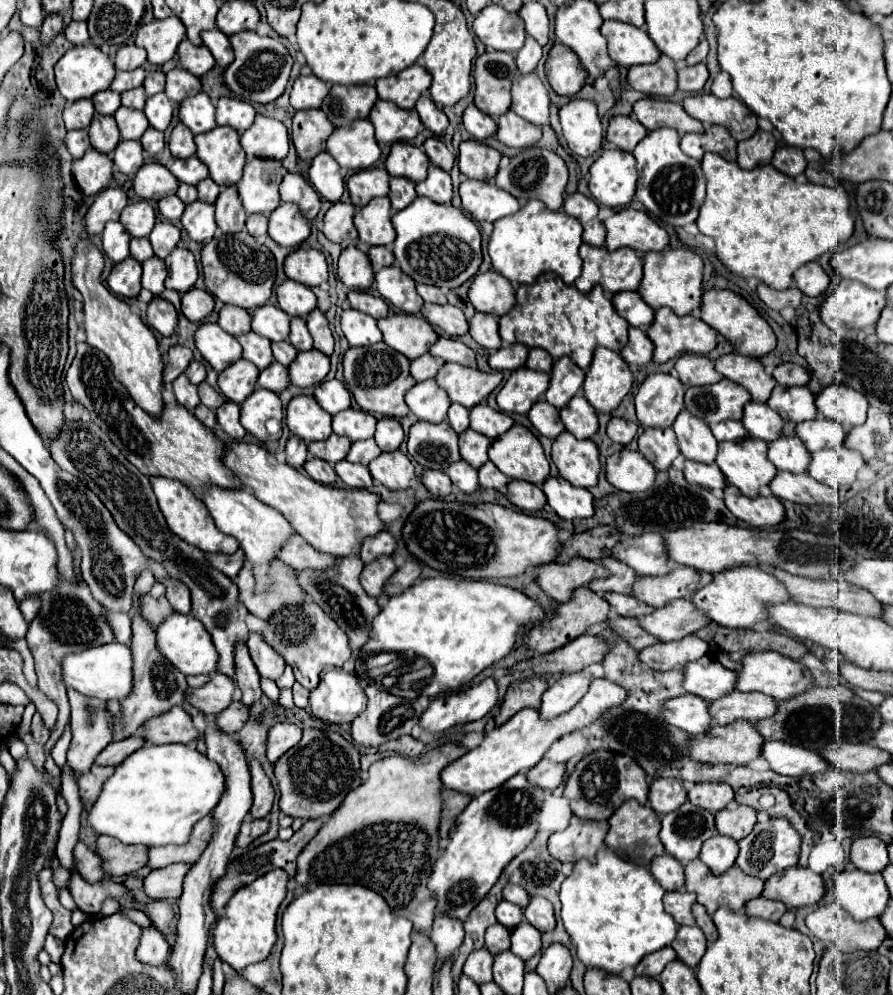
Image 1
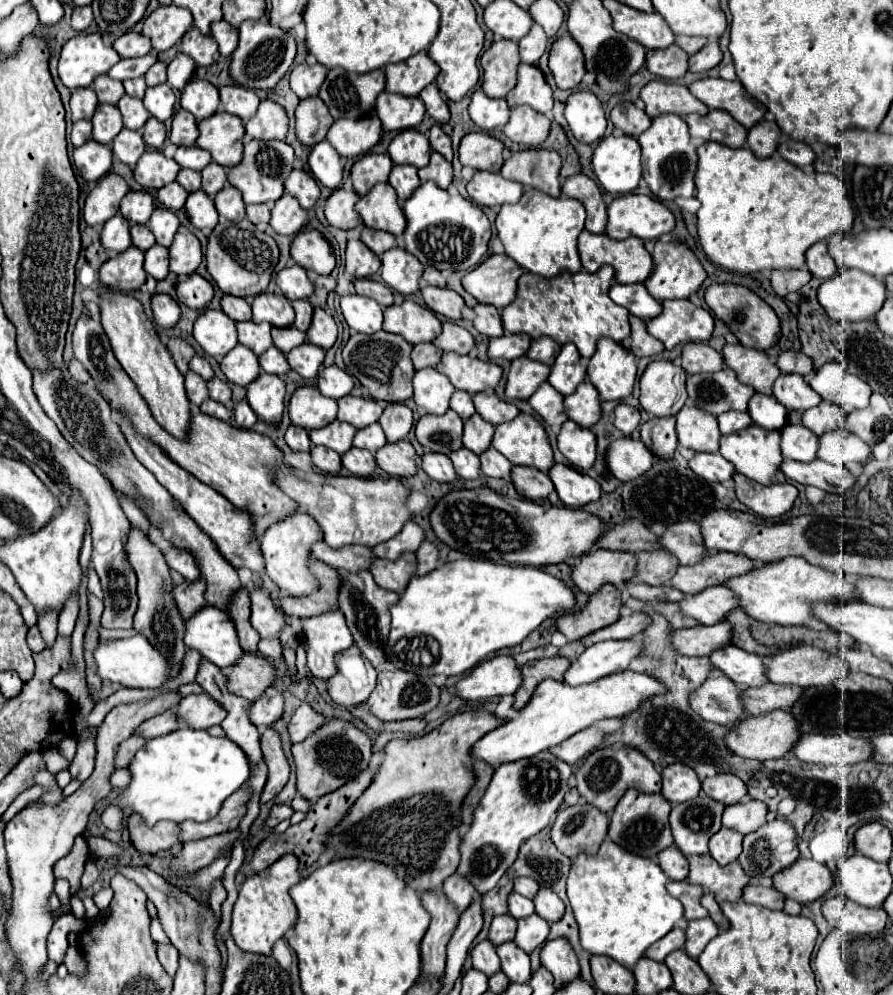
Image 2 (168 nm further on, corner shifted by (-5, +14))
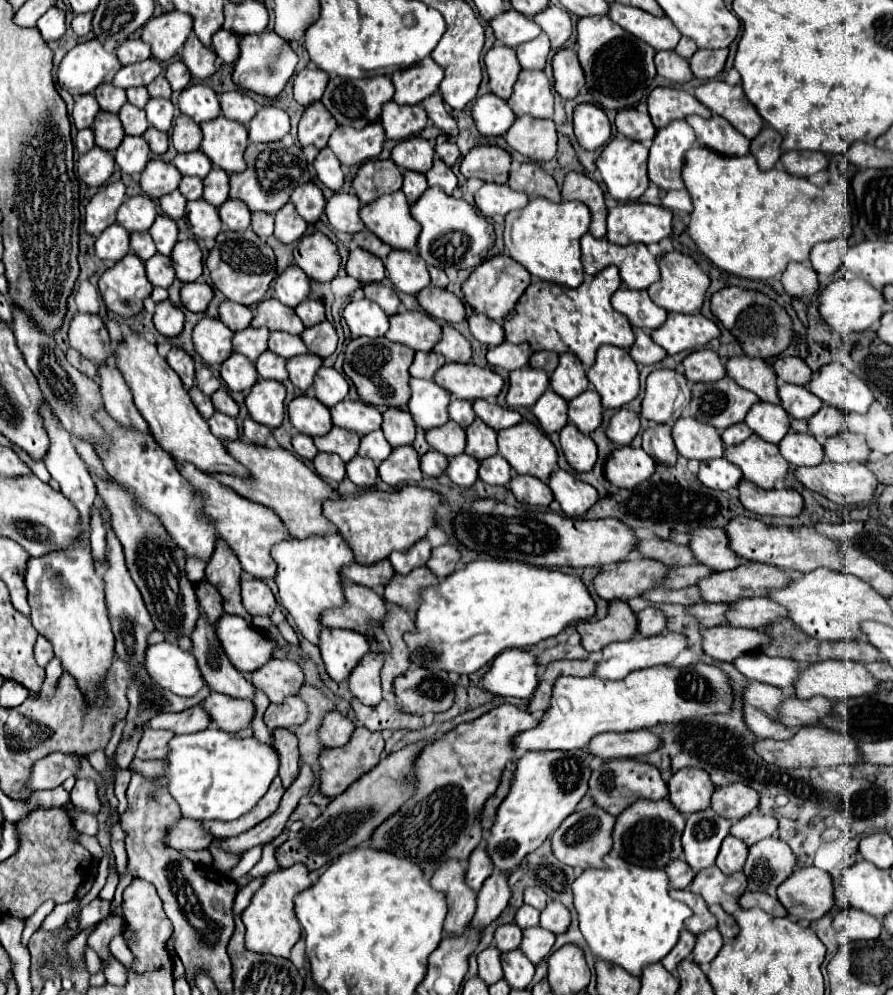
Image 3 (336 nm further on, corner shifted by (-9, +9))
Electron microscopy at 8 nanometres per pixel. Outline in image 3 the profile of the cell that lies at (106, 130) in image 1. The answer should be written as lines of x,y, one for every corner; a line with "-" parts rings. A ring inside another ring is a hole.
111,112
97,114
95,124
93,124
93,132
95,132
95,144
103,150
109,150
109,152
115,152
125,136
119,116
111,114

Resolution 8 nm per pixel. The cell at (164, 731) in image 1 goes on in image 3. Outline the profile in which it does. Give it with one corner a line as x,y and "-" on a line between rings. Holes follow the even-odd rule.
211,692
203,700
201,706
209,714
211,722
219,730
225,730
225,732
243,730
251,722
251,718
255,714
253,702
235,700
235,698
229,698
225,694
219,694
219,692

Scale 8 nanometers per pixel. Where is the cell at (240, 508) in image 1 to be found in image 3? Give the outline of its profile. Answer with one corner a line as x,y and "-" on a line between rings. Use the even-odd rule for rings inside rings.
323,534
323,536
309,536
303,540
289,538
271,548
271,556
277,564
275,582
279,586
281,604
293,616
301,634
311,642
317,644
321,624
317,622
319,614
325,608
339,608
343,606
343,590
339,570
345,564
353,562
353,554
347,548
345,540
339,534

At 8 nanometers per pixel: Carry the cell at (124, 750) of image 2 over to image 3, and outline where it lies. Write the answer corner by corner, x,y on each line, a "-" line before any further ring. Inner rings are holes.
147,728
143,732
143,738
139,742
135,758
139,758
139,760
161,760
161,758
165,758
165,750
169,750
167,742
171,738
173,738
173,734
169,734
169,730

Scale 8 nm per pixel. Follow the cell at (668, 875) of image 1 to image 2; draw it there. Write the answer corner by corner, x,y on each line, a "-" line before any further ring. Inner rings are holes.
675,845
659,853
659,865
665,871
665,875
669,879
673,879
673,881
687,879
687,875
689,875
687,859
685,859
685,855

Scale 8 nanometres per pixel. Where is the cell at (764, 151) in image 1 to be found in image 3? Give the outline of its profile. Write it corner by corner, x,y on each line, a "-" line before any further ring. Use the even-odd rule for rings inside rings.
765,126
759,136
751,140
751,154
761,170
771,170
781,156
781,134
771,126

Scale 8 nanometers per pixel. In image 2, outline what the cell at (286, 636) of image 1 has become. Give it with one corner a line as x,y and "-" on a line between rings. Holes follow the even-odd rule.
329,611
317,617
303,619
307,667
313,677
329,679
337,673
333,657
353,645
353,637
345,623
345,615

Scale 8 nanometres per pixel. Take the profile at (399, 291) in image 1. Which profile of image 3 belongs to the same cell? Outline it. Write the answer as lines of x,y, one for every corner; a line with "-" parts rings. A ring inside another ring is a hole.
393,250
393,254
389,254
389,258
385,260
385,268
393,286
405,294
417,294
419,290
429,286
427,264
419,254

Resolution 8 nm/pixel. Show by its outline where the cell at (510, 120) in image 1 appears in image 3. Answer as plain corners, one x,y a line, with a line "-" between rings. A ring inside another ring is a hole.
519,116
505,140
511,148
535,162
547,162
557,150
557,132
553,120
541,120
533,116

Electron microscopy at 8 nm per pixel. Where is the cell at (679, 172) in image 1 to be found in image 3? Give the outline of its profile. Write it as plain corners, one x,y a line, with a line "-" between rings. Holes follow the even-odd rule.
675,120
657,130
649,148
649,180
663,192
683,190
681,170
685,154
695,146
695,132
685,120

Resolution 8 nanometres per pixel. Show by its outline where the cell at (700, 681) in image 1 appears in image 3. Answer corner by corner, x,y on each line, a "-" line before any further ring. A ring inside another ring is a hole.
751,652
733,660
735,668
747,678
777,688
791,688
799,674
799,664
787,658
771,658
761,652

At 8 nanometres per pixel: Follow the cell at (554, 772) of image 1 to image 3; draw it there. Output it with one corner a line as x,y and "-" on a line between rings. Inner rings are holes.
633,730
627,734
597,734
587,744
587,752
601,760
613,758
637,758
649,754
659,744
657,734
651,730

